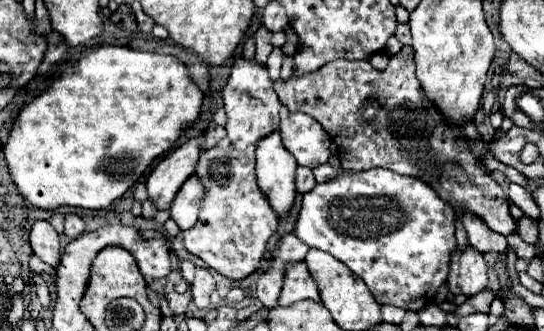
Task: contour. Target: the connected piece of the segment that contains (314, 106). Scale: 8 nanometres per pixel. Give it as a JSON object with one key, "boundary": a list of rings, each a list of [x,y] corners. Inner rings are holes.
{"boundary":[[[402,51],[398,55],[390,57],[390,63],[386,67],[386,71],[378,71],[374,69],[368,61],[346,61],[346,59],[336,59],[326,63],[324,67],[320,67],[316,73],[310,75],[302,75],[302,77],[290,77],[286,83],[284,81],[276,81],[274,83],[274,91],[280,97],[280,101],[290,107],[290,111],[306,111],[308,115],[312,115],[322,129],[332,137],[332,141],[338,145],[338,159],[342,163],[344,171],[366,171],[366,169],[374,169],[374,167],[384,167],[384,169],[392,169],[400,175],[410,175],[410,177],[418,177],[424,183],[428,183],[430,187],[434,187],[434,191],[438,191],[438,195],[450,203],[452,207],[456,207],[456,241],[458,251],[462,251],[468,244],[467,234],[462,227],[462,211],[470,211],[474,215],[478,215],[480,219],[486,221],[486,225],[500,233],[500,235],[510,235],[518,231],[516,219],[510,215],[508,211],[508,199],[506,193],[502,191],[502,187],[490,177],[486,175],[486,167],[478,165],[478,157],[470,153],[468,149],[468,139],[464,135],[462,129],[458,127],[450,127],[442,121],[442,115],[434,109],[434,105],[422,95],[422,87],[414,75],[414,57],[410,51]],[[368,97],[376,97],[378,101],[382,101],[380,113],[376,117],[374,123],[362,123],[360,113],[364,103],[368,101]]]}

